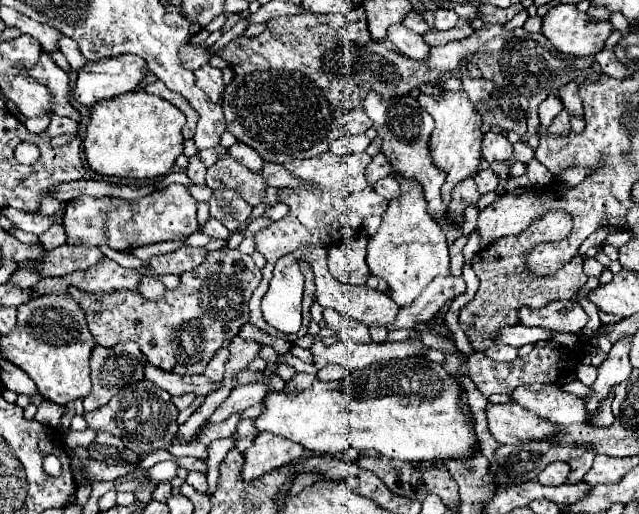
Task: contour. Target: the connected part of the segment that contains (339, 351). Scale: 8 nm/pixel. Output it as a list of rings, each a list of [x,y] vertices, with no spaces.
[[[315,340],[309,348],[313,354],[313,366],[317,370],[339,364],[349,374],[371,366],[375,362],[387,362],[391,358],[407,358],[407,356],[421,356],[423,344],[419,340],[407,342],[383,342],[383,344],[357,344],[357,342],[337,342],[333,346],[325,346],[321,340]]]

